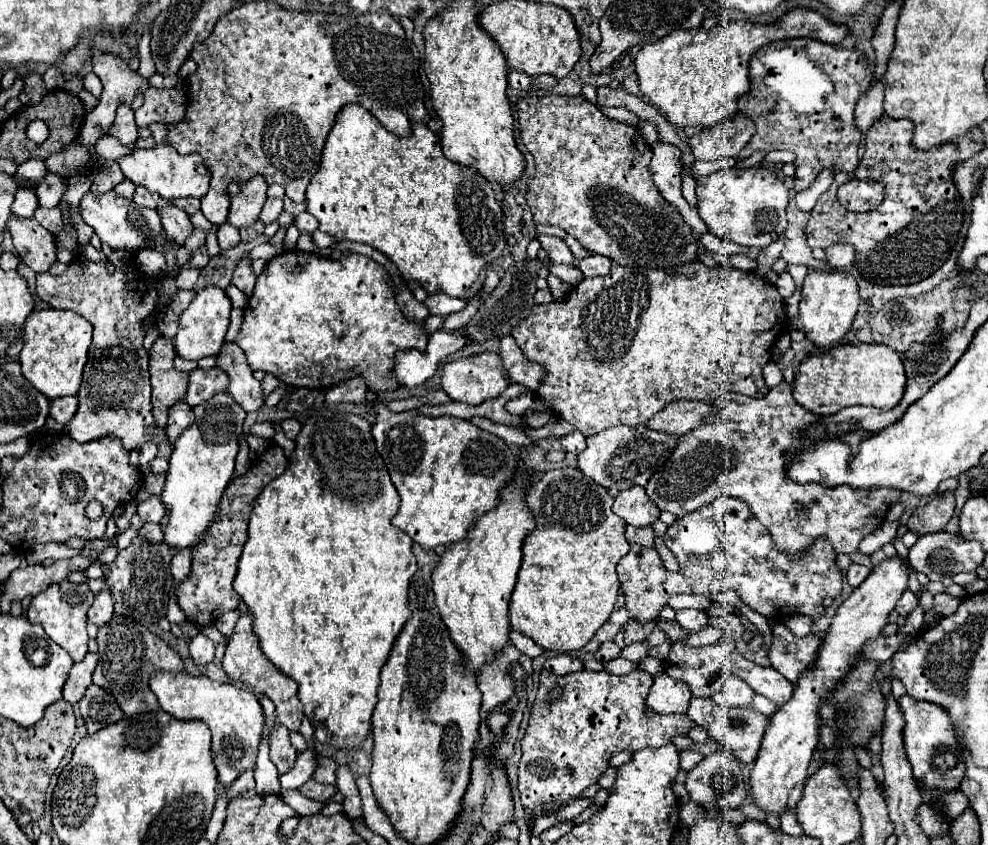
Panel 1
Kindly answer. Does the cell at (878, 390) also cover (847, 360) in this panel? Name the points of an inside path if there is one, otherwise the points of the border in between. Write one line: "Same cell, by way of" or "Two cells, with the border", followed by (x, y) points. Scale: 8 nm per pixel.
Same cell, by way of (868, 369)

